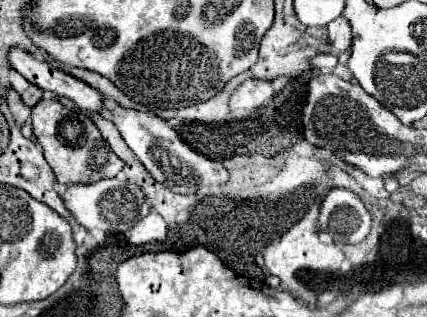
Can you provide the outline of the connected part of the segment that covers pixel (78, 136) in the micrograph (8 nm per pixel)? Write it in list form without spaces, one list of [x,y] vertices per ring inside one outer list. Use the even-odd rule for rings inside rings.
[[[42,99],[32,109],[32,131],[36,141],[42,145],[44,157],[56,173],[60,185],[96,183],[116,177],[124,167],[124,163],[120,163],[120,159],[110,151],[108,143],[104,143],[104,137],[100,135],[100,131],[96,131],[92,119],[82,111],[76,111],[74,115],[58,99]]]

